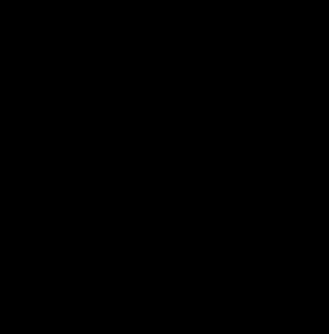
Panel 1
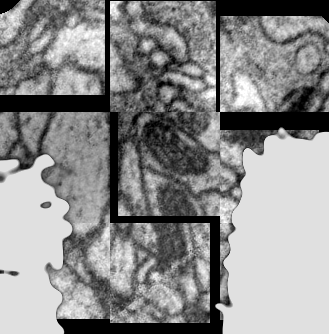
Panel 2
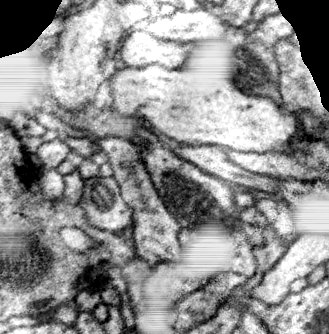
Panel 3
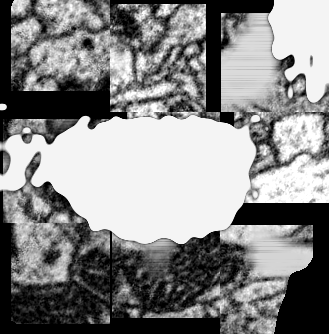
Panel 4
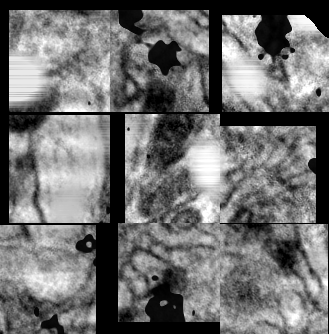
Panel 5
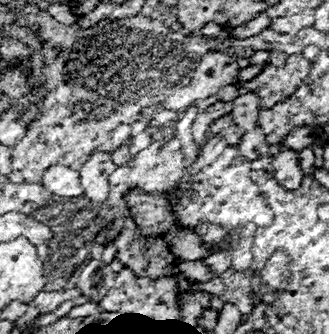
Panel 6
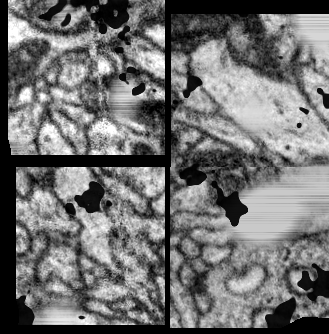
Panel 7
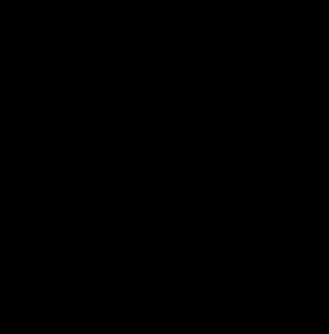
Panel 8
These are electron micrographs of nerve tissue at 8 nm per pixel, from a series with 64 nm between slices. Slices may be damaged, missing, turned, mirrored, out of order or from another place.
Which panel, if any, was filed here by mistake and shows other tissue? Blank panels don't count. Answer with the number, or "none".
6

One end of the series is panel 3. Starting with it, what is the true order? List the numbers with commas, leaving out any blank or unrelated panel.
3, 5, 2, 7, 4

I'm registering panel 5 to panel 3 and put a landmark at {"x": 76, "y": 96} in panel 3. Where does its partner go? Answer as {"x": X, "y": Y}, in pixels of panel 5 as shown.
{"x": 61, "y": 268}

